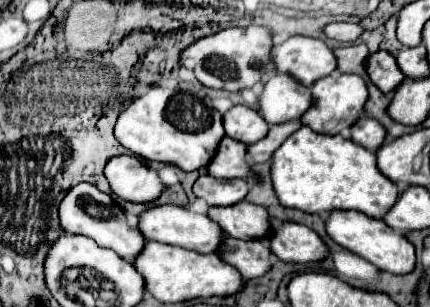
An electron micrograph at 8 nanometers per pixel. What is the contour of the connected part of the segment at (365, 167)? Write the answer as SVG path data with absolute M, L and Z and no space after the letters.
M309 127L295 131L273 155L271 167L273 187L285 207L301 209L305 213L331 211L361 211L369 217L383 219L383 215L397 203L401 185L389 181L377 169L373 151L355 145L341 135L321 135Z

